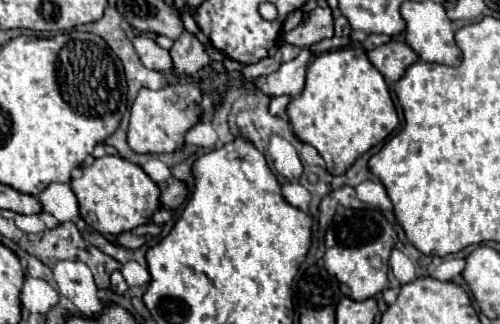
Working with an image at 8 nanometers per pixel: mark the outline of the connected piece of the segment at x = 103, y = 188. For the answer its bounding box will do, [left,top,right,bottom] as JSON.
[71,155,161,235]

